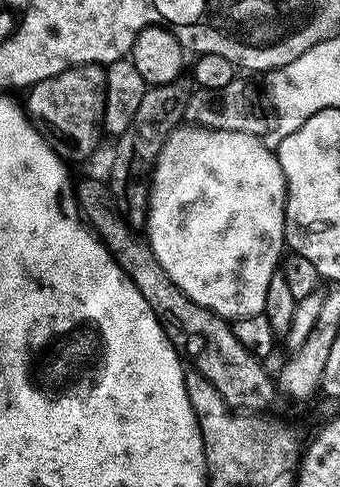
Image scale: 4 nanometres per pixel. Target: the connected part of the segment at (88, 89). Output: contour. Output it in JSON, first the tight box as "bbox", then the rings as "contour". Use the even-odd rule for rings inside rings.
{"bbox":[26,65,107,162],"contour":[[[103,65],[71,66],[58,76],[42,80],[27,91],[26,113],[33,126],[48,139],[53,150],[65,160],[80,162],[96,150],[96,137],[102,134],[104,106],[107,104],[107,69]]]}

